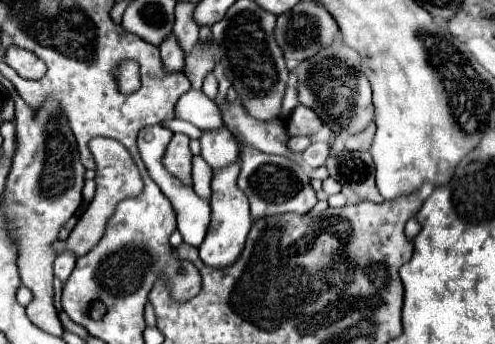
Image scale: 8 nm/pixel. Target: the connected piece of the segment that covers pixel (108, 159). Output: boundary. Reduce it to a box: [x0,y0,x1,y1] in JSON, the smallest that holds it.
[55,138,144,256]

